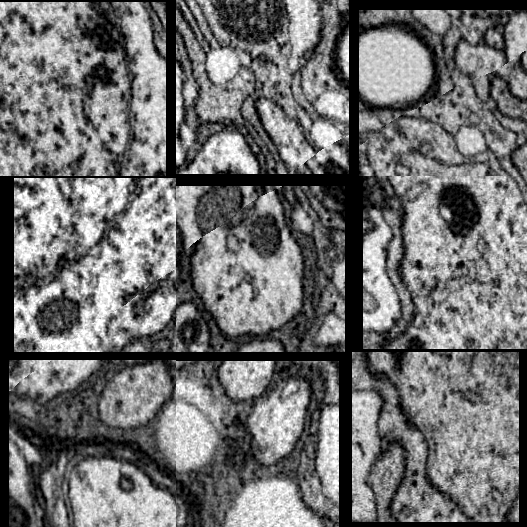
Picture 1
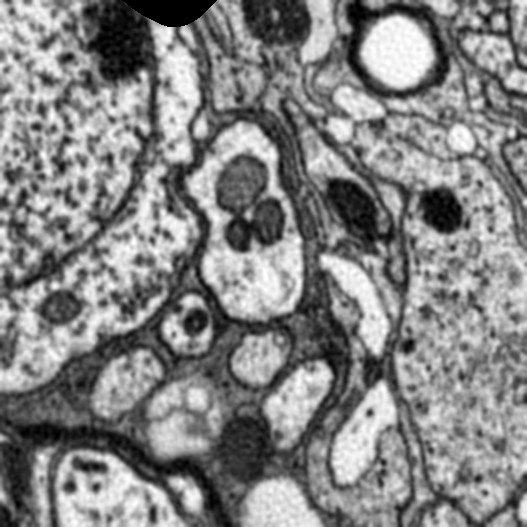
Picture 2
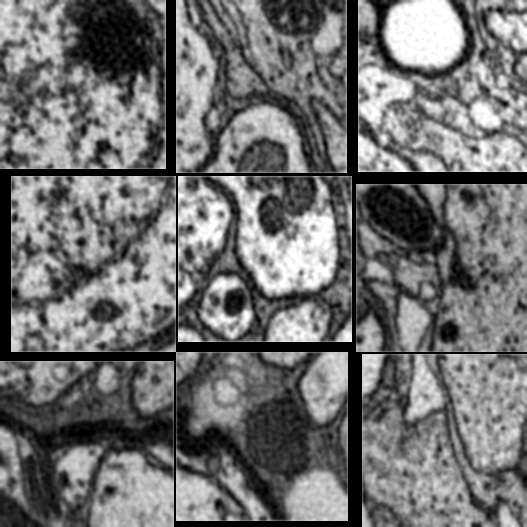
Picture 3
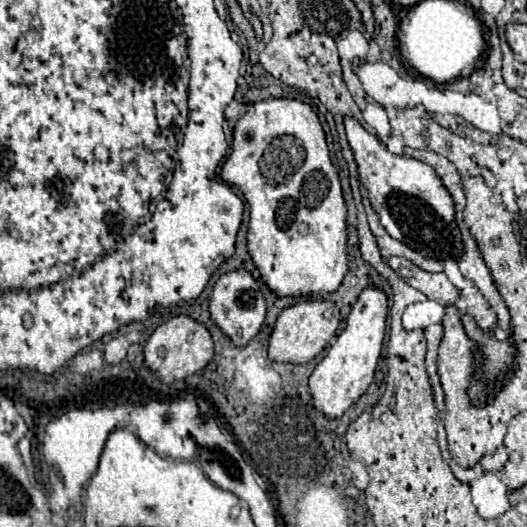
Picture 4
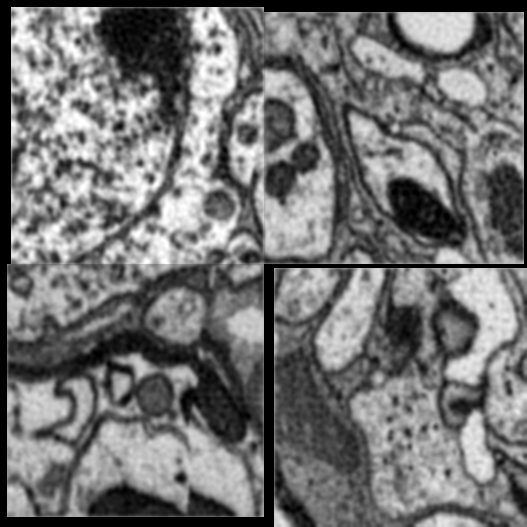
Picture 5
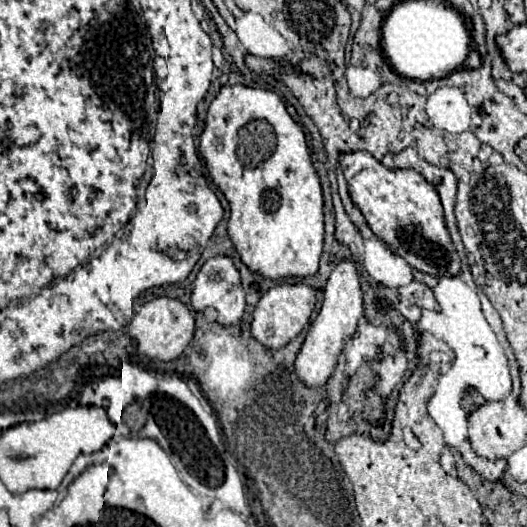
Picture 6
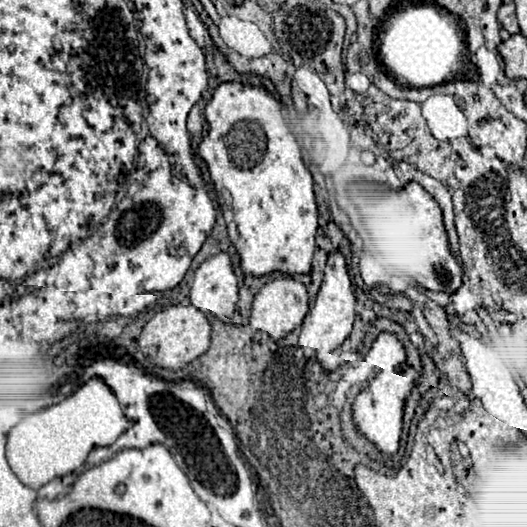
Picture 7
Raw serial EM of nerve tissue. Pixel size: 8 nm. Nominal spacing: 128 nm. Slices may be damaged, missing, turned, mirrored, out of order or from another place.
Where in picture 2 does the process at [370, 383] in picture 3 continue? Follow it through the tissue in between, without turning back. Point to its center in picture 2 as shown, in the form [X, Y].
[291, 407]

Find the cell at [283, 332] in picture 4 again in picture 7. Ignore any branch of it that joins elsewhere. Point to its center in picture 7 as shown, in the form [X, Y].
[281, 308]

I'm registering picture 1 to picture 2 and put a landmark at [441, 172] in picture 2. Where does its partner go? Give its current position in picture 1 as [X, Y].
[457, 175]

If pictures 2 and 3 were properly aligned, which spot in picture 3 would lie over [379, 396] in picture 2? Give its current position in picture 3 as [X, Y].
[422, 384]

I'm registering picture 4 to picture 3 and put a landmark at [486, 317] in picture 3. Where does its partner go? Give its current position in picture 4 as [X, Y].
[486, 315]

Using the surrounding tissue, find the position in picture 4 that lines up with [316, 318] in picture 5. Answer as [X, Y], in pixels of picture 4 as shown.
[321, 352]

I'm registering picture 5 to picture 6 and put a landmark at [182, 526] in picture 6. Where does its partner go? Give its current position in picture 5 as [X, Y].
[204, 476]

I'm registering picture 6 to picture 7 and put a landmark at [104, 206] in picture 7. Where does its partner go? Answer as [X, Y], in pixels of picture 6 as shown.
[112, 218]

